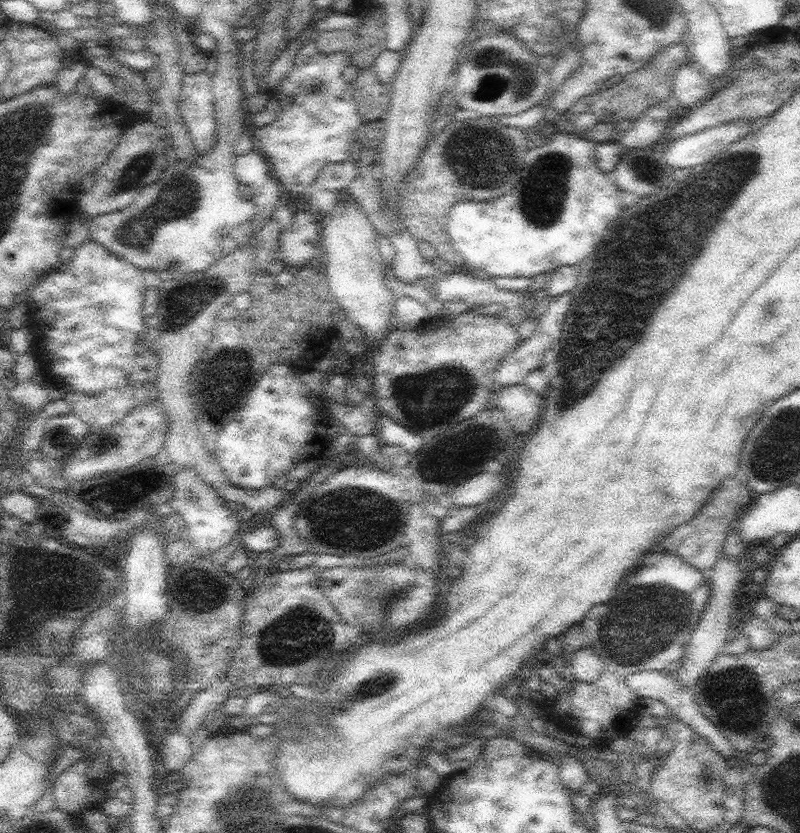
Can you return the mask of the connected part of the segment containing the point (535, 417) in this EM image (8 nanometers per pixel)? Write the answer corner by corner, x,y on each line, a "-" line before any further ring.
526,382
499,388
497,403
516,434
522,438
529,436
542,419
544,400

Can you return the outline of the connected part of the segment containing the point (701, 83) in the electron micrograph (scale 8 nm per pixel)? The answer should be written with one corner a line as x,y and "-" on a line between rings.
693,61
675,72
673,94
678,100
680,110
691,110
713,95
716,89
711,87
709,80
710,78

